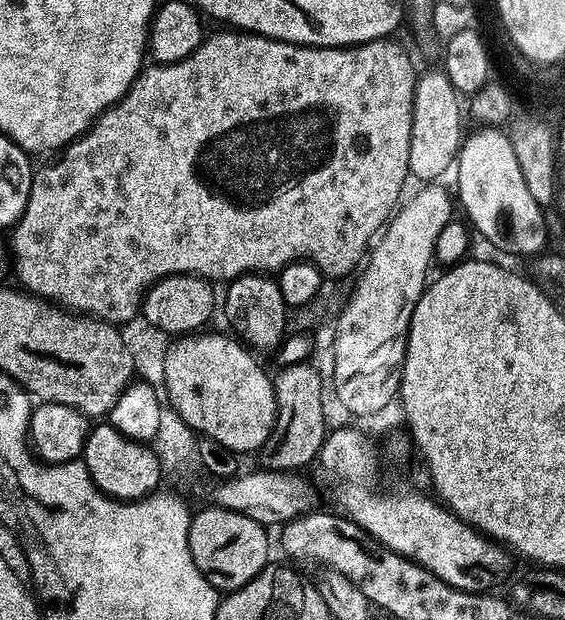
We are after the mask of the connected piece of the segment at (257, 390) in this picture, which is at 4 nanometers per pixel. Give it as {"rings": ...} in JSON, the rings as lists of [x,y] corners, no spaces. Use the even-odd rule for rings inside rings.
{"rings":[[[198,332],[193,336],[179,337],[175,341],[178,343],[174,342],[165,351],[163,387],[169,409],[182,417],[196,435],[211,438],[224,448],[233,450],[238,456],[243,456],[249,450],[258,450],[261,446],[263,449],[269,443],[276,416],[271,375],[266,375],[265,368],[254,359],[257,357],[237,337],[224,338],[220,334],[206,333]]]}

